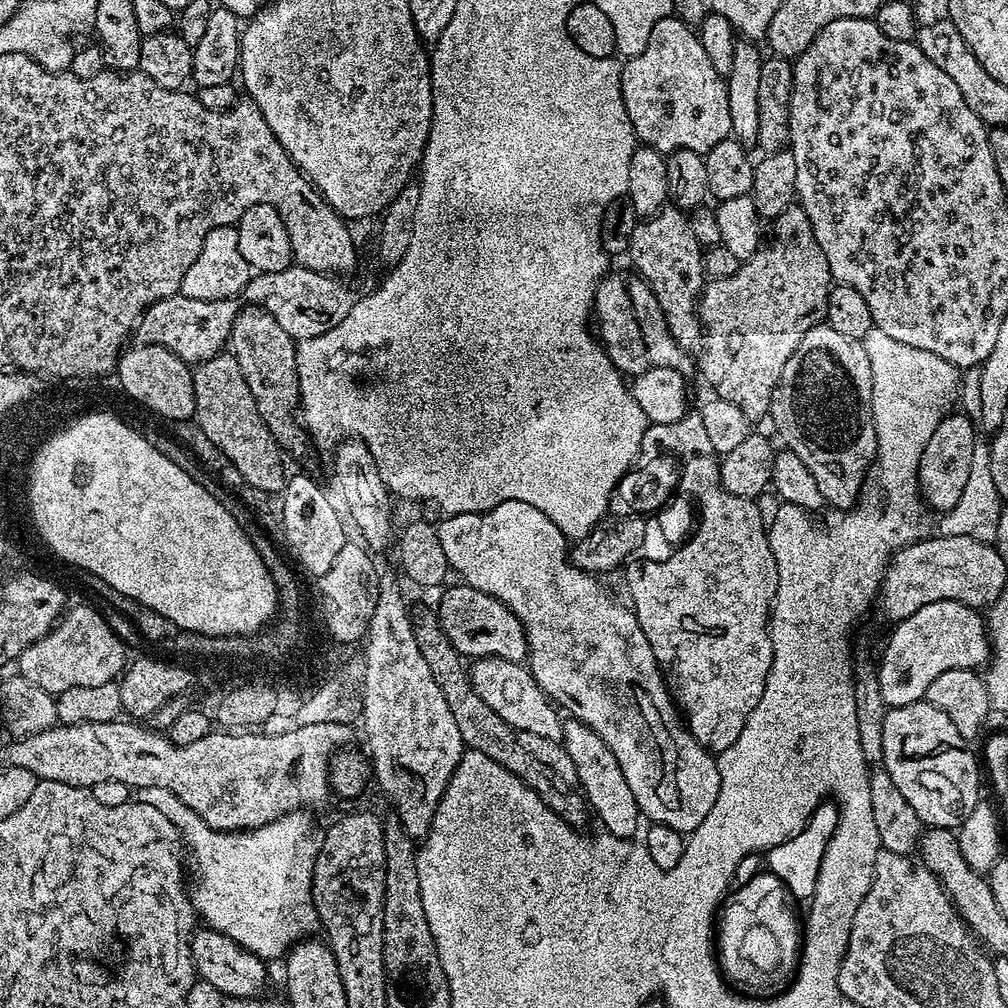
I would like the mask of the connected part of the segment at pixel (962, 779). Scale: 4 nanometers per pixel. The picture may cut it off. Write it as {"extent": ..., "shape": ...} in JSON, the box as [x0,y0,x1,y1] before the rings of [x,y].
{"extent":[882,699,982,829],"shape":[[[927,699],[910,706],[889,708],[882,728],[882,768],[894,778],[894,786],[898,786],[902,798],[914,806],[921,825],[959,829],[960,824],[970,818],[970,810],[981,803],[982,764],[977,753],[975,756],[972,752],[963,752],[963,748],[966,741],[958,734],[954,722]]]}

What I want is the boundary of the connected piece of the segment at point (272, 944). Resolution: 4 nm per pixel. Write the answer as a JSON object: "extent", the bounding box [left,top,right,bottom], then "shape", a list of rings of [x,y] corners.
{"extent":[138,786,321,962],"shape":[[[162,786],[139,789],[138,800],[146,806],[154,806],[154,810],[162,810],[162,814],[166,814],[170,822],[174,822],[181,837],[186,838],[187,851],[190,856],[192,852],[192,864],[196,867],[196,889],[191,889],[190,892],[192,904],[199,919],[207,927],[226,934],[226,938],[238,942],[265,962],[276,959],[279,961],[293,944],[311,937],[315,933],[312,931],[317,931],[318,919],[316,903],[312,901],[312,879],[320,853],[321,837],[318,832],[316,836],[316,824],[312,821],[311,811],[287,812],[285,816],[279,816],[266,826],[258,826],[246,832],[219,832]]]}

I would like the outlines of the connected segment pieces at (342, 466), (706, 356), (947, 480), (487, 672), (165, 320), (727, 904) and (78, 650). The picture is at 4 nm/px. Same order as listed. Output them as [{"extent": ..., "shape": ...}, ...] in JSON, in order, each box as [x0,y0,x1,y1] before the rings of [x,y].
[{"extent":[332,438,394,554],"shape":[[[345,438],[337,443],[332,458],[332,472],[340,479],[340,492],[344,495],[344,504],[360,531],[359,539],[373,553],[379,554],[383,548],[393,547],[394,528],[392,532],[392,502],[394,496],[388,491],[386,482],[374,462],[374,454],[359,438]]]},{"extent":[698,206,833,422],"shape":[[[793,206],[786,209],[781,216],[771,221],[772,237],[765,239],[761,243],[760,248],[748,260],[741,263],[736,274],[729,277],[718,277],[709,279],[705,283],[704,290],[700,294],[698,301],[698,311],[700,313],[700,322],[704,326],[704,338],[702,341],[702,351],[700,356],[700,372],[706,379],[712,383],[712,388],[719,399],[726,402],[734,402],[734,406],[738,406],[738,410],[742,410],[742,414],[746,414],[749,421],[756,422],[759,416],[767,417],[772,410],[772,399],[776,393],[776,387],[780,385],[782,374],[786,370],[786,362],[790,362],[790,358],[798,350],[798,346],[806,338],[806,334],[814,326],[825,323],[828,314],[828,296],[832,293],[833,278],[830,274],[830,266],[826,262],[826,254],[822,254],[822,246],[818,246],[818,238],[814,238],[814,230],[812,223],[804,209],[799,206]]]},{"extent":[920,410,978,514],"shape":[[[963,410],[953,411],[945,416],[942,422],[938,422],[938,430],[934,430],[920,459],[920,495],[924,497],[924,503],[928,505],[929,509],[936,511],[937,508],[937,513],[945,514],[954,506],[958,506],[958,500],[962,498],[962,492],[966,490],[966,478],[970,478],[970,462],[974,454],[976,439],[978,439],[977,425]]]},{"extent":[469,656,564,742],"shape":[[[493,656],[479,657],[471,663],[469,676],[475,693],[482,702],[485,702],[490,710],[494,710],[511,728],[520,733],[530,731],[534,735],[556,742],[563,739],[564,725],[561,713],[537,686],[537,680],[527,665],[515,660],[496,659]]]},{"extent":[134,294,242,366],"shape":[[[179,294],[167,296],[165,300],[159,300],[144,311],[134,329],[135,343],[162,346],[178,358],[182,358],[189,366],[202,364],[205,360],[221,355],[229,347],[232,327],[242,311],[240,302],[236,298],[199,300]]]},{"extent":[716,872,802,990],"shape":[[[759,872],[725,899],[718,914],[716,946],[720,970],[729,985],[740,986],[742,990],[762,990],[775,981],[787,981],[797,971],[802,948],[776,948],[780,956],[768,956],[768,896],[786,896],[789,893],[777,875]]]},{"extent":[19,604,126,694],"shape":[[[88,604],[67,609],[54,627],[20,655],[19,675],[51,694],[70,690],[70,686],[102,686],[116,680],[126,667],[126,647],[105,620],[103,611],[95,612]]]}]

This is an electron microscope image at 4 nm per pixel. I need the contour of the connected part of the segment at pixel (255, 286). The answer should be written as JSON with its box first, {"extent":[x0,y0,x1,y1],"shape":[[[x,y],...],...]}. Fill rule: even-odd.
{"extent":[242,266,357,340],"shape":[[[293,266],[277,272],[256,272],[249,280],[242,293],[249,305],[264,308],[290,334],[293,340],[309,340],[318,338],[318,334],[326,334],[342,322],[356,305],[357,293],[352,293],[343,284],[341,277],[326,272],[315,272],[309,268]]]}

